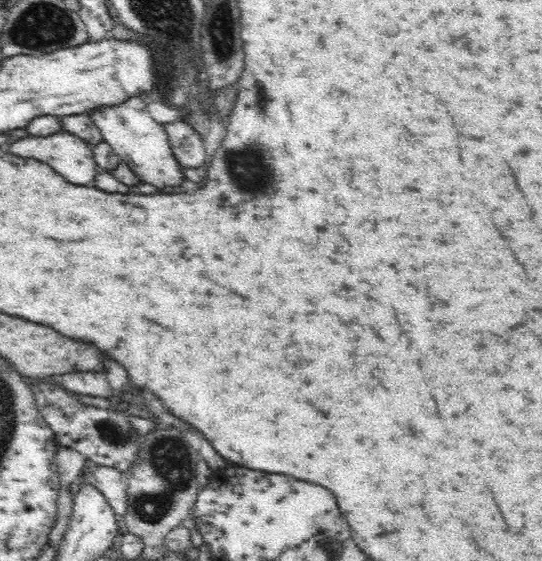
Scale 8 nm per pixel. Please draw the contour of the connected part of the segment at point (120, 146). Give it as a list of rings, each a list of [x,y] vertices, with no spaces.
[[[130,95],[123,101],[111,105],[100,106],[100,112],[88,112],[88,118],[100,129],[103,140],[106,140],[124,163],[137,174],[140,182],[159,190],[182,190],[187,187],[189,184],[182,171],[183,166],[176,161],[163,125],[152,119],[146,102],[142,102],[138,96]]]

